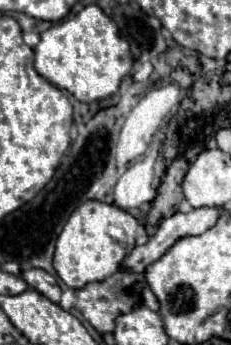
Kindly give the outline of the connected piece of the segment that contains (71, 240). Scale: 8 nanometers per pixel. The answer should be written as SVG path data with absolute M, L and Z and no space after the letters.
M89 200L81 204L69 216L69 222L65 224L63 232L57 238L53 266L59 278L69 288L79 290L91 282L99 282L105 280L107 276L113 276L127 258L127 252L131 252L131 248L135 246L137 228L139 222L129 212L113 204L105 204L97 200Z

